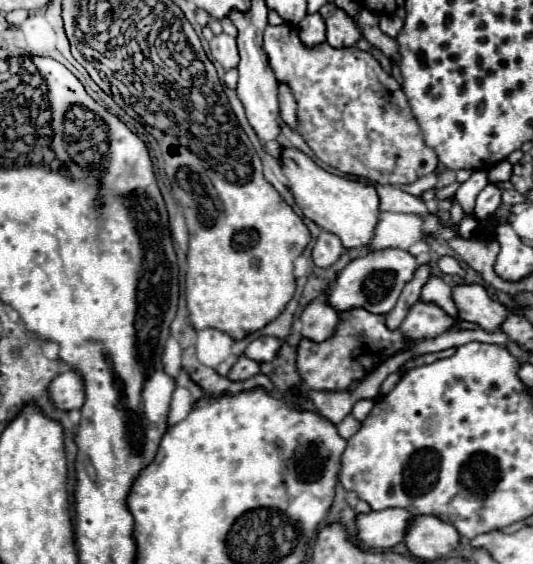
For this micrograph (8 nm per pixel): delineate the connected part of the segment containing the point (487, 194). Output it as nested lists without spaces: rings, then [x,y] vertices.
[[[488,184],[480,194],[478,194],[478,198],[476,198],[476,206],[474,206],[474,218],[478,220],[478,222],[484,222],[484,220],[488,220],[490,216],[494,216],[494,212],[498,210],[498,206],[500,206],[500,190],[498,190],[498,186],[494,186],[494,184]]]

